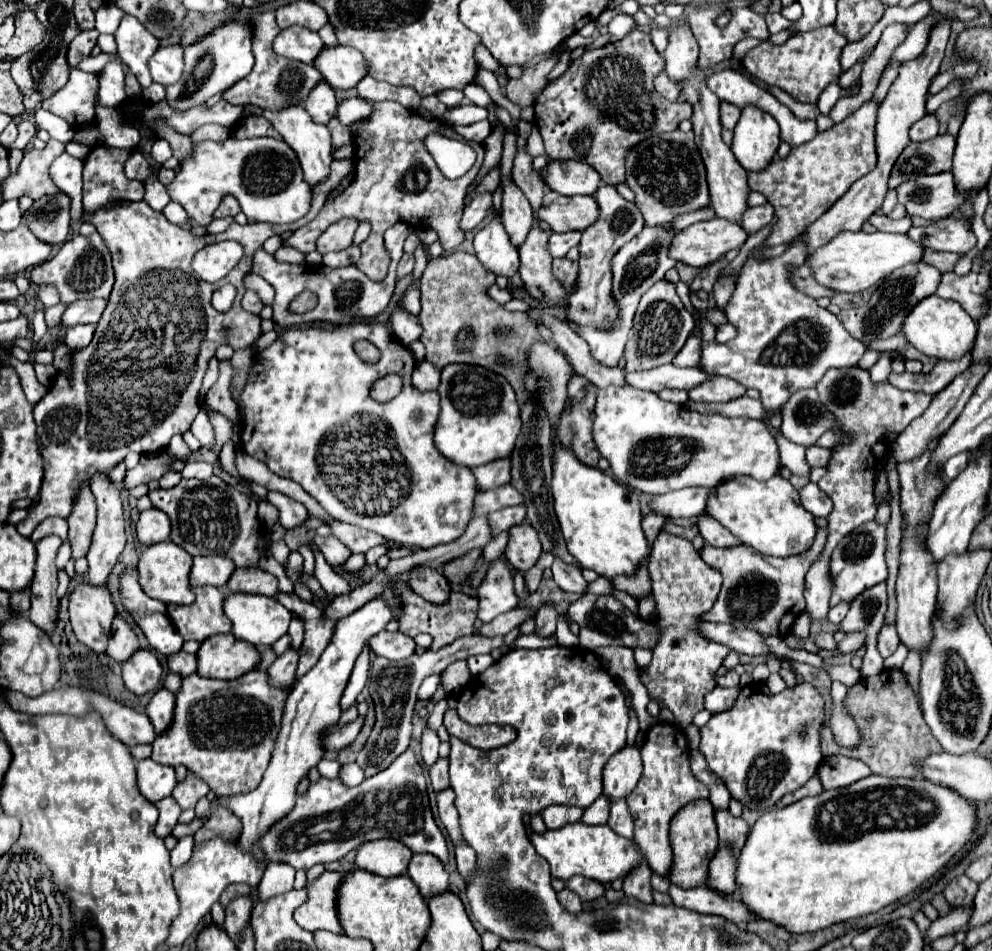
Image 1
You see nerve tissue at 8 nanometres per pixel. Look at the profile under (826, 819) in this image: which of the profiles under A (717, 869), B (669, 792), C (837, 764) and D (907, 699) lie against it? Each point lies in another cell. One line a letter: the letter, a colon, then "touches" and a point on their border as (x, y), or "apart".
A: touches (735, 873)
B: apart
C: touches (847, 785)
D: touches (894, 777)

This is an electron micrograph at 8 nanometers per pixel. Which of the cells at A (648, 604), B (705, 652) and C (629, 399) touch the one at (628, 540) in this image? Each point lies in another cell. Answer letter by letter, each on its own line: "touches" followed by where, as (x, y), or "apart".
A: apart
B: touches (650, 553)
C: touches (625, 484)

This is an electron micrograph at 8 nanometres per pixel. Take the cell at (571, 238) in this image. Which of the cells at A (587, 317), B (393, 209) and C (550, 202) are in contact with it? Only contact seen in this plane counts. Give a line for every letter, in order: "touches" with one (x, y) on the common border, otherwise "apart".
A: touches (580, 238)
B: apart
C: touches (566, 231)

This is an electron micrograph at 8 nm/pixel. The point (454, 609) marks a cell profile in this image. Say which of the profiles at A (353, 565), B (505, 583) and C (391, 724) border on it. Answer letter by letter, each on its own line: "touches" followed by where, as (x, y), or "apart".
A: apart
B: touches (477, 607)
C: touches (450, 643)

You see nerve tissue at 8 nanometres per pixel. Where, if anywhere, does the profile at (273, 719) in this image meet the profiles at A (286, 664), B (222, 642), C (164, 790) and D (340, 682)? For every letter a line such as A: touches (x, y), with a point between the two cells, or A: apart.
A: touches (273, 682)
B: touches (223, 679)
C: touches (161, 763)
D: touches (270, 756)

